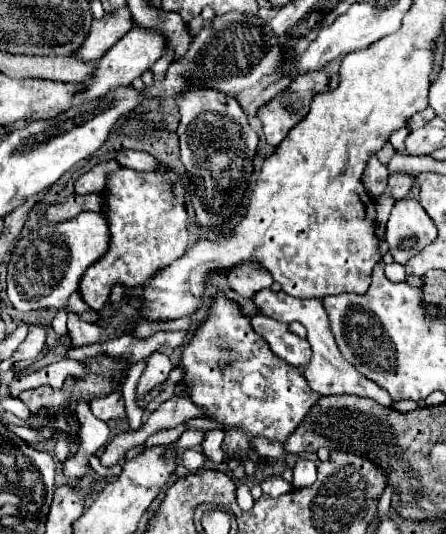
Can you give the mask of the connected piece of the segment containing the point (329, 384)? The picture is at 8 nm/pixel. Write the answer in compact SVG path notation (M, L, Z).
M261 289L261 293L257 293L253 297L255 305L259 307L261 313L265 313L267 317L273 317L277 321L299 321L305 329L307 329L307 339L309 345L313 349L313 359L309 361L309 365L305 367L303 375L309 383L309 387L319 393L319 395L359 395L359 397L369 397L375 399L379 405L383 407L393 407L393 399L389 397L389 393L385 393L385 389L377 387L373 381L369 381L367 377L363 377L353 365L349 365L343 355L337 351L337 343L329 331L329 319L327 313L323 309L321 299L295 299L283 291L273 293L271 289Z

